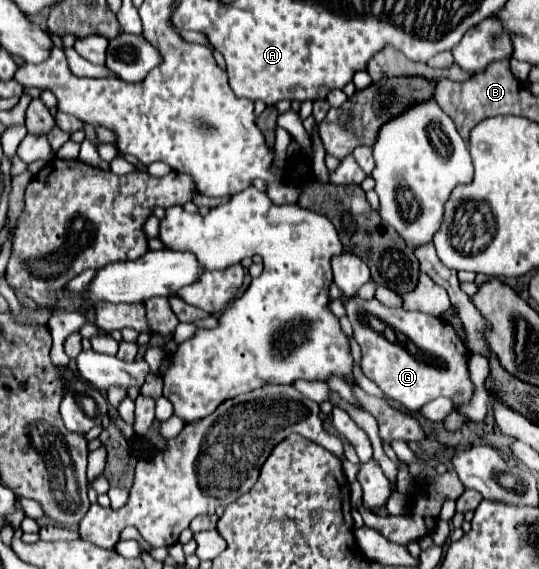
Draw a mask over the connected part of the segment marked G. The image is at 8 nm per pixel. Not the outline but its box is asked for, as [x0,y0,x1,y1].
[341,296,473,414]

